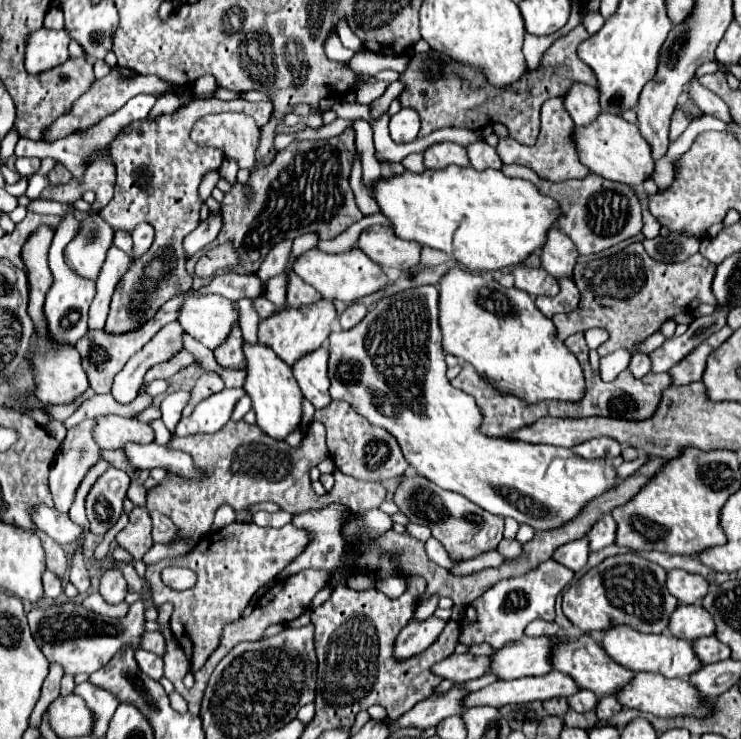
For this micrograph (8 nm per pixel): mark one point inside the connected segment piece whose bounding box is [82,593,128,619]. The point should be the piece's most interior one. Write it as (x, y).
(94, 602)

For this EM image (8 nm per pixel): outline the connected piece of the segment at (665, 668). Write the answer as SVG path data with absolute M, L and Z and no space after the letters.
M614 627L610 631L604 631L602 647L610 657L614 657L614 661L618 661L620 665L632 671L646 671L646 673L658 673L664 677L688 679L694 671L702 667L702 661L696 657L692 643L686 639L678 639L670 633L642 635L632 631L630 627Z

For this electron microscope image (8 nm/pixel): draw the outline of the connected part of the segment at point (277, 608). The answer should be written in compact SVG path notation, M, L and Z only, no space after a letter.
M300 571L300 573L292 575L292 577L288 577L286 581L280 581L276 587L272 587L272 589L258 601L256 609L252 611L252 615L250 615L248 619L238 619L236 623L232 623L230 627L226 627L226 635L222 637L220 647L210 655L210 659L204 663L204 667L194 673L194 679L196 679L196 681L194 681L194 687L188 689L188 691L184 689L182 679L180 679L180 675L178 675L178 665L174 665L174 659L168 659L168 653L166 653L166 659L164 659L166 677L174 683L176 691L188 701L188 711L190 711L192 715L196 715L196 717L200 715L200 703L202 703L202 695L204 695L206 683L208 683L208 679L210 679L210 673L214 671L214 667L218 665L218 661L220 661L234 645L238 645L240 641L258 641L258 639L262 639L264 631L266 631L270 625L290 623L292 619L300 617L300 615L310 607L314 595L316 595L326 583L328 583L328 573L326 573L326 571Z

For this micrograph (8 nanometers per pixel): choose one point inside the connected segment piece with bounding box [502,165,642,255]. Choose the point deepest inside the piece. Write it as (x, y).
(598, 214)

